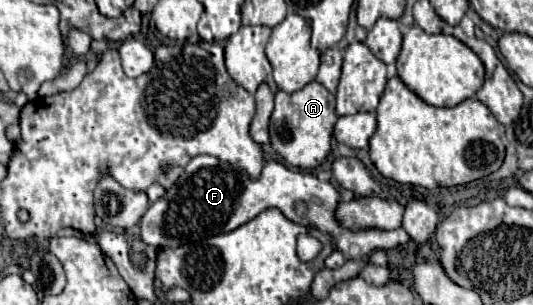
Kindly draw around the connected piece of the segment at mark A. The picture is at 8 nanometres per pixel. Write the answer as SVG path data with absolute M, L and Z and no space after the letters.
M318 82L306 84L302 90L292 94L278 90L274 112L270 116L270 142L272 148L292 166L302 170L312 170L322 164L330 152L334 122L338 120L334 112L336 98Z

